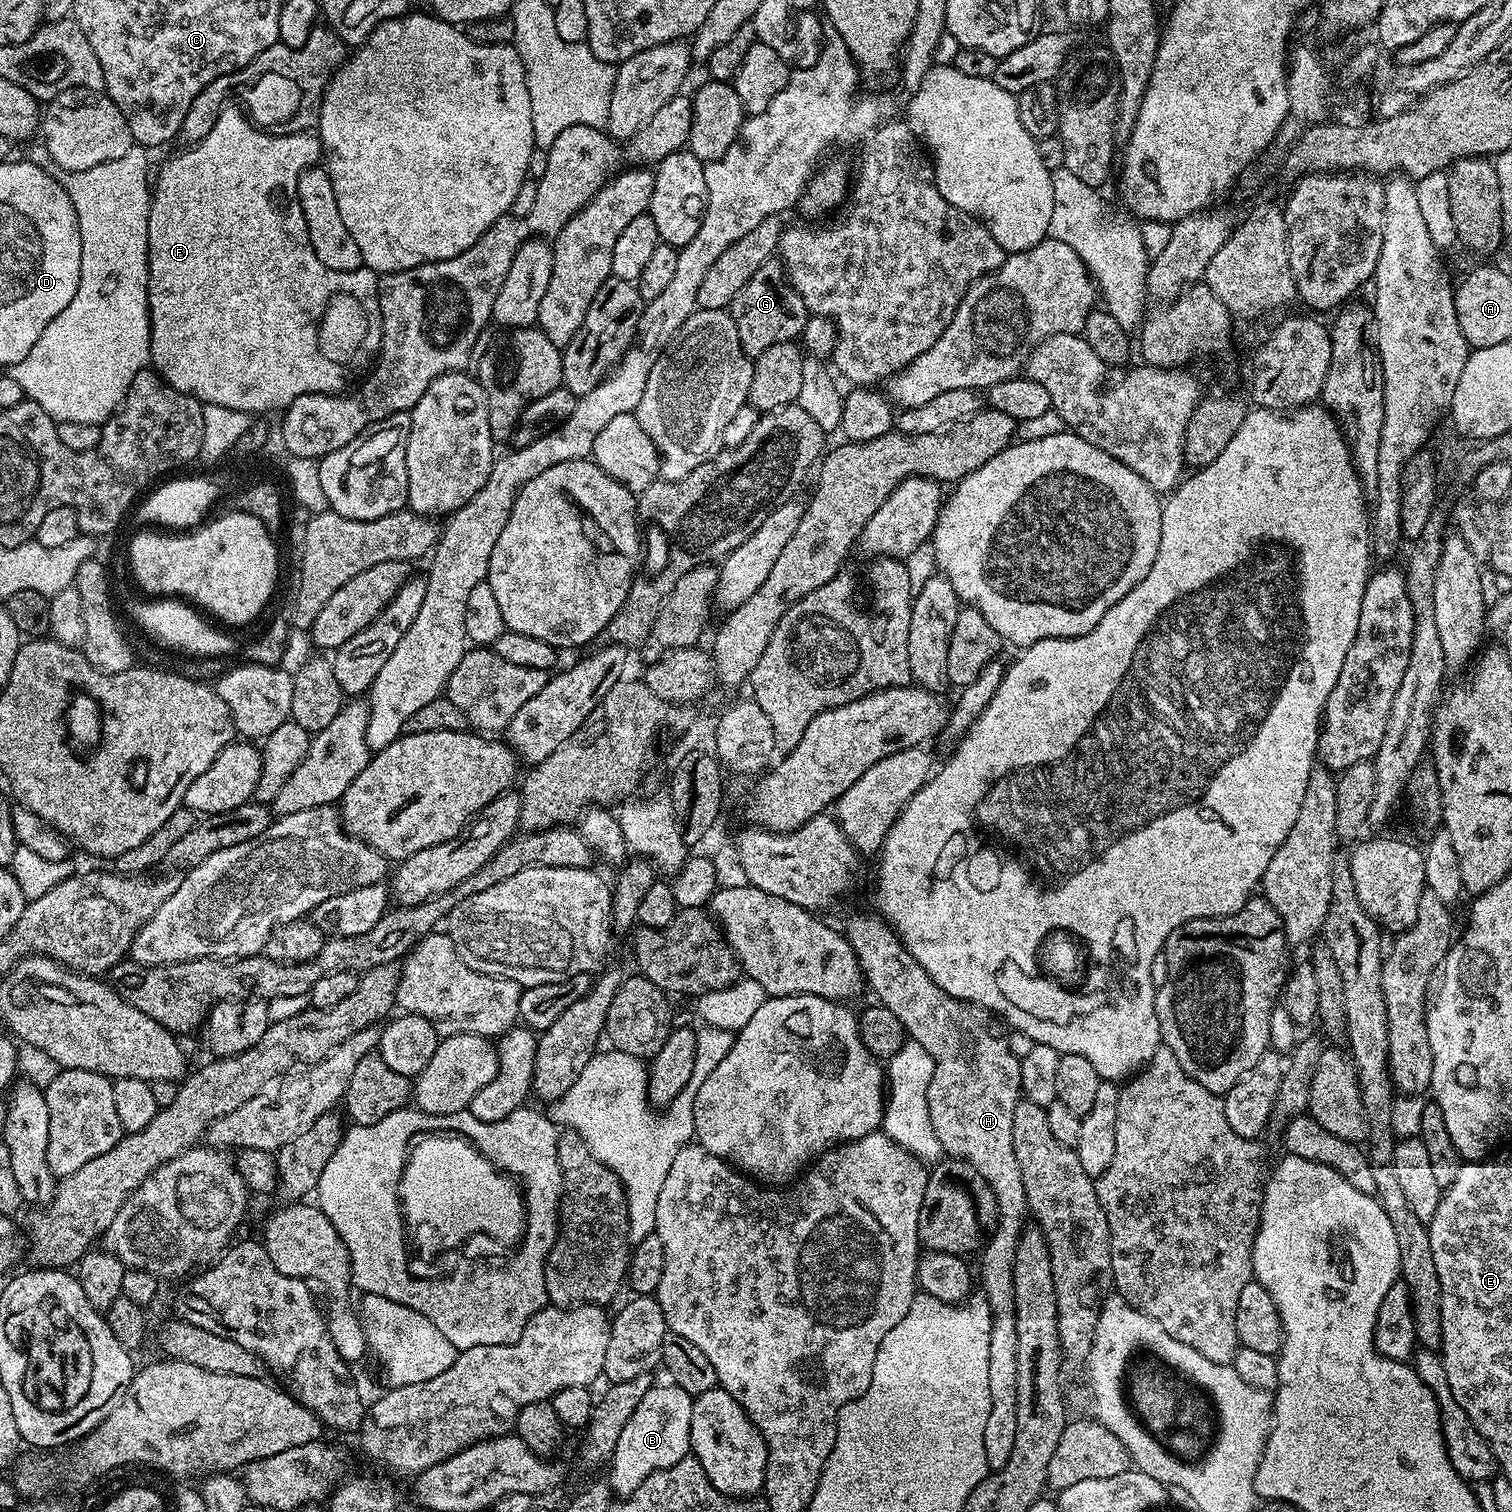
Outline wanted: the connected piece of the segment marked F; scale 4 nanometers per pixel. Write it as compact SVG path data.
M226 106L218 114L218 122L214 122L214 130L210 130L210 134L206 134L206 138L202 138L198 143L185 147L185 152L180 152L177 156L172 156L160 168L160 173L155 173L154 187L152 190L152 205L150 206L150 226L148 227L148 309L150 310L150 322L152 323L152 337L150 338L150 350L152 358L151 367L163 376L164 381L170 386L174 386L174 390L184 392L188 396L192 396L201 404L217 404L218 406L226 406L230 410L238 410L239 412L251 412L259 414L259 412L272 412L283 410L290 406L290 402L294 402L294 398L302 398L302 394L340 394L345 391L344 388L364 367L371 365L377 359L380 351L380 339L382 338L382 314L380 313L380 299L378 298L377 273L370 268L362 267L353 272L342 273L338 270L330 270L318 260L317 254L314 252L314 246L310 242L310 234L307 233L306 218L303 217L302 206L299 204L299 195L296 192L296 183L299 176L306 171L307 168L319 165L322 160L322 145L320 137L316 134L308 132L285 132L281 131L280 136L275 136L272 132L263 132L247 115L243 116L239 112L239 107Z

